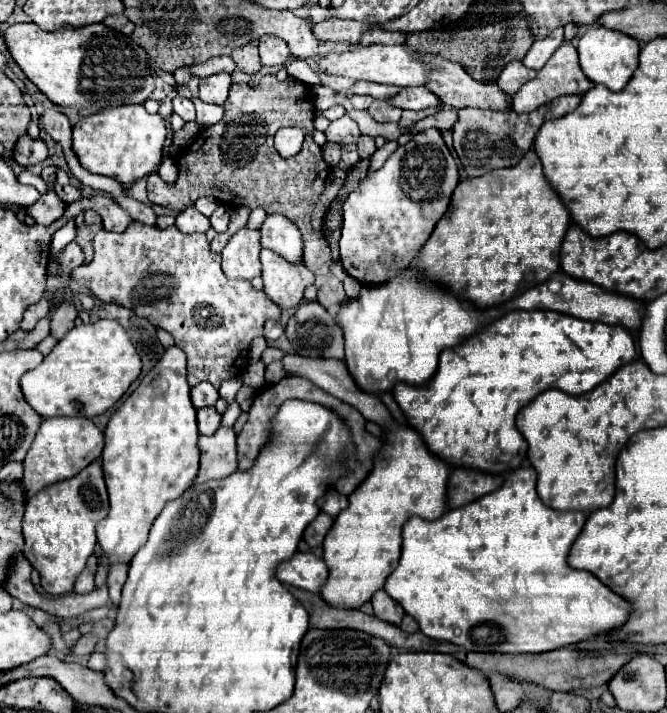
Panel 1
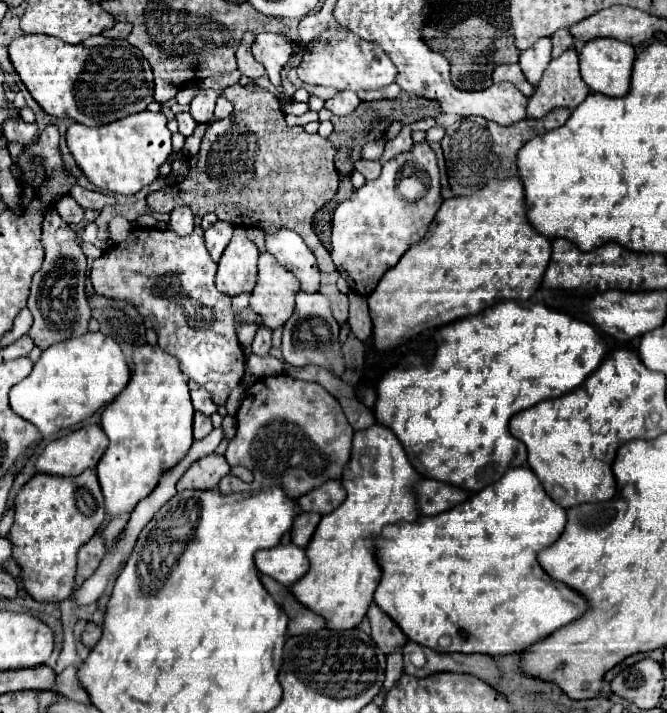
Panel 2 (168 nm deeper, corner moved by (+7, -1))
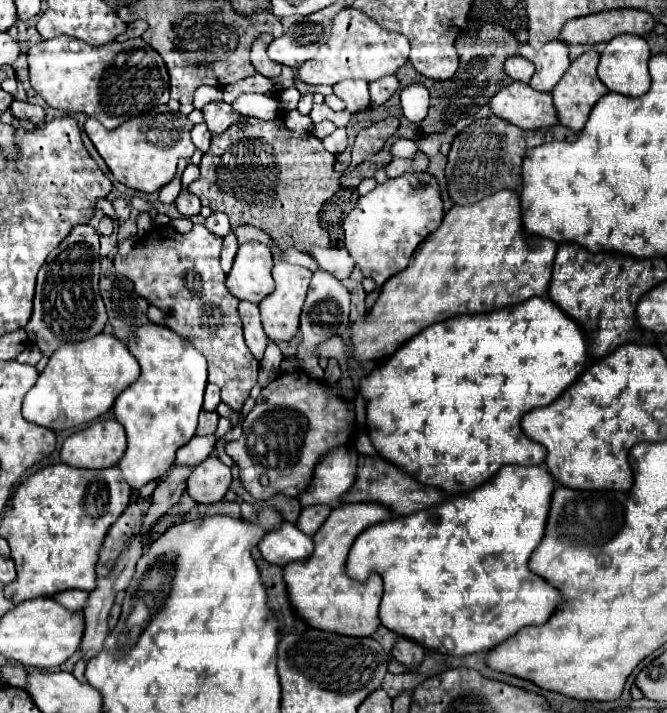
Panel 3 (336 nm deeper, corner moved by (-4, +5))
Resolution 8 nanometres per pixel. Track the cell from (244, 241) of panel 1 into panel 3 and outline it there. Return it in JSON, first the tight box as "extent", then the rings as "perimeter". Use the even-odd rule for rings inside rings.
{"extent":[227,242,275,304],"perimeter":[[[247,242],[239,246],[233,268],[227,274],[227,290],[239,298],[259,304],[275,290],[271,278],[273,258],[271,250],[261,242]]]}

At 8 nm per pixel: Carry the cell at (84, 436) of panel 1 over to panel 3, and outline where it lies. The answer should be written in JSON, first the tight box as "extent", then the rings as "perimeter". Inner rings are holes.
{"extent":[61,420,125,468],"perimeter":[[[103,420],[69,436],[61,448],[61,460],[73,468],[111,468],[117,466],[125,448],[125,430],[117,420]]]}

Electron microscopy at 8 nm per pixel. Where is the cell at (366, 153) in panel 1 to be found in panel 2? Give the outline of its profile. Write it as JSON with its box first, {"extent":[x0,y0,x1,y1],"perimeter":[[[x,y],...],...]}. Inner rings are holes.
{"extent":[362,142,384,160],"perimeter":[[[370,142],[370,144],[366,144],[362,148],[362,158],[364,160],[378,160],[382,156],[382,150],[384,150],[382,146],[384,146],[382,142]]]}

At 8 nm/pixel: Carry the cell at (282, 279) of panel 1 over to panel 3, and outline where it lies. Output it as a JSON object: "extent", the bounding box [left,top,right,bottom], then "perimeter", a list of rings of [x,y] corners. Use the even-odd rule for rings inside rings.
{"extent":[259,260,311,344],"perimeter":[[[277,260],[275,266],[273,266],[273,278],[275,278],[277,288],[275,288],[275,292],[271,296],[267,296],[259,304],[259,308],[261,308],[261,324],[263,324],[265,334],[269,336],[269,340],[279,344],[279,342],[291,340],[299,330],[299,314],[301,314],[303,300],[305,300],[309,282],[311,282],[311,272],[307,268],[293,266],[289,262]]]}

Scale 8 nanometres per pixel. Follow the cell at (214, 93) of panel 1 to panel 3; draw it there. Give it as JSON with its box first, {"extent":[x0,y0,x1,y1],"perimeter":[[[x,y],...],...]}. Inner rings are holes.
{"extent":[203,102,243,134],"perimeter":[[[225,102],[207,104],[203,108],[203,114],[205,114],[205,122],[207,122],[207,128],[211,130],[211,134],[223,134],[225,130],[229,130],[229,126],[239,124],[239,120],[243,118]]]}

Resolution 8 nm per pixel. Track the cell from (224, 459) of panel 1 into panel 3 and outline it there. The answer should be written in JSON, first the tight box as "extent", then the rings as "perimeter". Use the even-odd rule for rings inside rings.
{"extent":[187,454,231,504],"perimeter":[[[215,454],[203,460],[187,480],[189,496],[199,504],[219,502],[231,484],[231,470]]]}

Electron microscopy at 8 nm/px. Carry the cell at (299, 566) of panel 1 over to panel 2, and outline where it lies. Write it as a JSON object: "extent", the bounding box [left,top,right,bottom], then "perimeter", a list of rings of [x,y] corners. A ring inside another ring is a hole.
{"extent":[256,544,310,586],"perimeter":[[[280,544],[276,548],[256,552],[256,568],[260,570],[260,574],[266,574],[278,580],[280,584],[292,586],[300,578],[304,578],[310,568],[310,562],[304,550],[296,544]]]}

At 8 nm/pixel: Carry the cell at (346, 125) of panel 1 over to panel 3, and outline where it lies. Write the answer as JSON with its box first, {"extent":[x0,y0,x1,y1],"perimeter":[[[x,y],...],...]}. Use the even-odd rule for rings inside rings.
{"extent":[323,128,347,154],"perimeter":[[[337,128],[333,134],[323,138],[323,148],[331,154],[341,154],[347,148],[347,134],[345,128]]]}

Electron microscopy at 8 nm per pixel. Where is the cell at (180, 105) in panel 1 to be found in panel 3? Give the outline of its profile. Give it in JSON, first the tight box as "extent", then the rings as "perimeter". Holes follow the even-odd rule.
{"extent":[191,124,211,154],"perimeter":[[[197,124],[197,126],[191,130],[191,138],[193,138],[193,144],[197,146],[197,150],[201,150],[203,154],[209,150],[209,144],[211,144],[211,132],[207,130],[205,124]]]}

